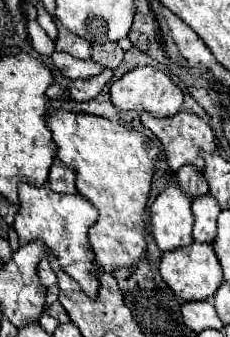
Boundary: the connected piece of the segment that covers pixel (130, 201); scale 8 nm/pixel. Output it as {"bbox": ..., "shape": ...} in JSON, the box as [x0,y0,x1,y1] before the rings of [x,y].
{"bbox":[45,111,159,271],"shape":[[[55,111],[45,117],[45,123],[57,145],[55,159],[75,171],[77,191],[99,211],[95,225],[89,229],[89,247],[95,253],[95,263],[103,271],[139,263],[145,257],[143,213],[153,165],[159,157],[157,143],[139,131],[123,127],[119,121],[87,113]]]}

